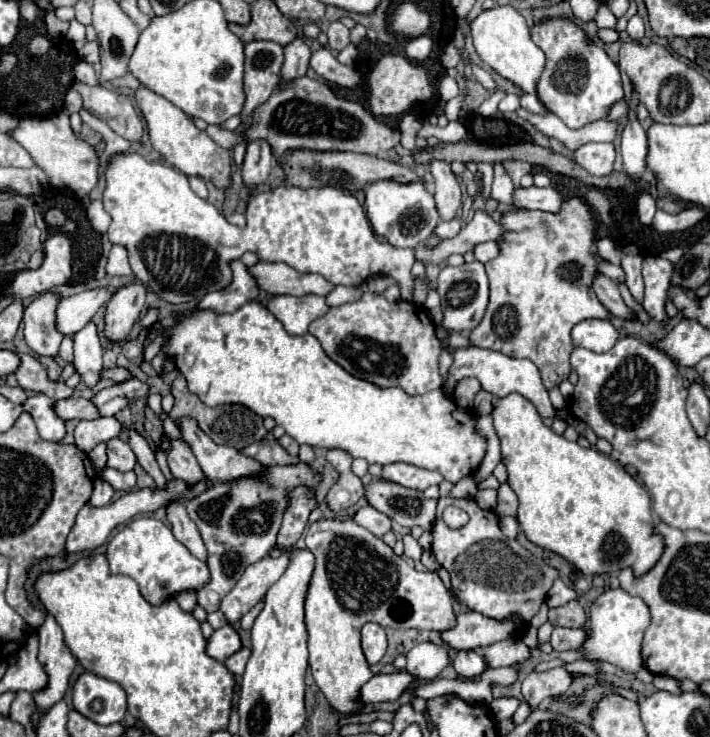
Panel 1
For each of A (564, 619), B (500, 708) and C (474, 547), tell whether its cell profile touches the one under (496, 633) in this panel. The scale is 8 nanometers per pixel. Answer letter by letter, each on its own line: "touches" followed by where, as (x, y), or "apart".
A: apart
B: apart
C: touches (497, 619)

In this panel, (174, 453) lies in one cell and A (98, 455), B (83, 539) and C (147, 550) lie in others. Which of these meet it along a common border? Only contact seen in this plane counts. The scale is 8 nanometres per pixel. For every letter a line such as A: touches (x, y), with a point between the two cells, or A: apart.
A: apart
B: touches (186, 481)
C: apart

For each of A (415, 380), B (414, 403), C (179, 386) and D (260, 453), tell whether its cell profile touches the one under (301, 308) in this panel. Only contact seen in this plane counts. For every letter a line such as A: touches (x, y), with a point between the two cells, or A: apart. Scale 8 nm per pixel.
A: touches (318, 317)
B: touches (283, 323)
C: apart
D: apart

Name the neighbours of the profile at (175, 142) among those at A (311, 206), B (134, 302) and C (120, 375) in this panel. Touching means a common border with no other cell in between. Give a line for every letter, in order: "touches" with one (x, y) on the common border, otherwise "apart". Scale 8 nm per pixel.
A: touches (174, 167)
B: apart
C: apart

